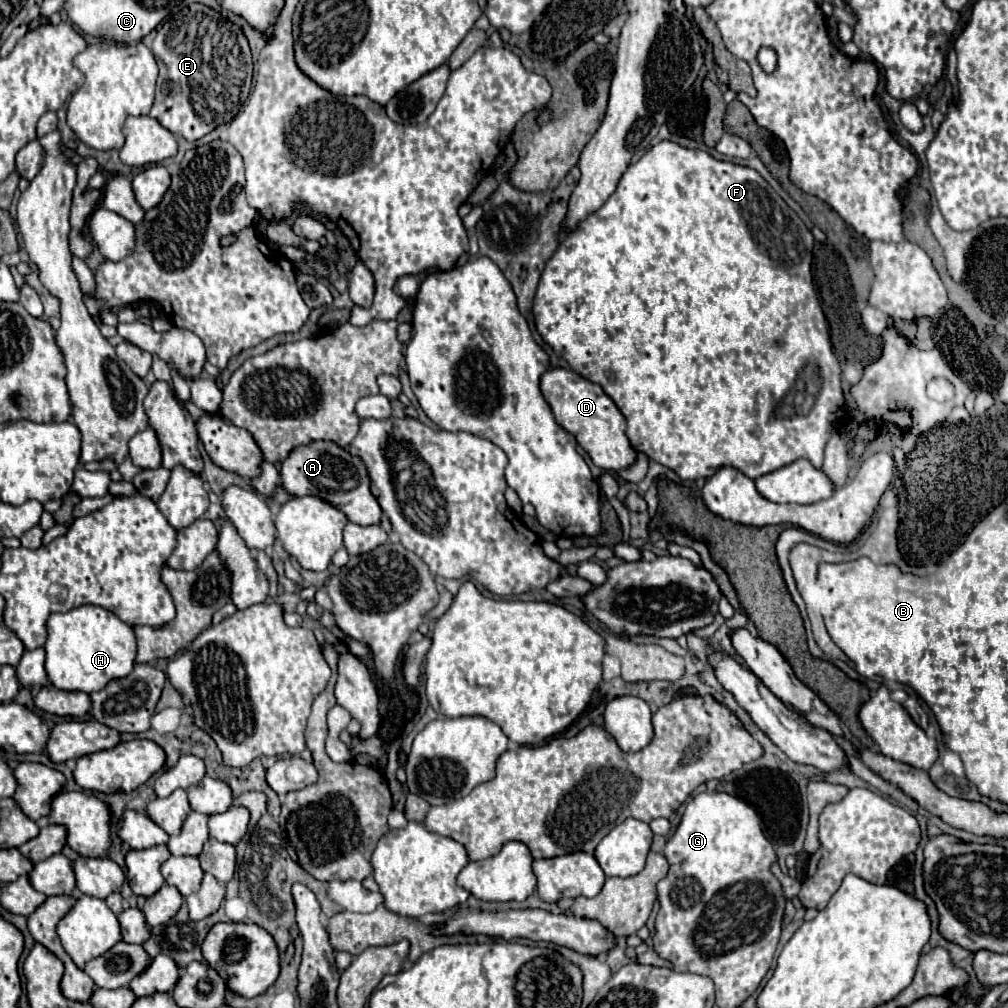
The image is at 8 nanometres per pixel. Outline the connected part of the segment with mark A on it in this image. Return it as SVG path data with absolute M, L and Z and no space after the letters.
M311 442L307 446L295 448L281 466L283 488L293 496L317 496L335 508L339 508L351 522L361 526L371 526L381 522L381 506L373 498L369 488L369 472L361 458L349 454L345 448L333 442Z

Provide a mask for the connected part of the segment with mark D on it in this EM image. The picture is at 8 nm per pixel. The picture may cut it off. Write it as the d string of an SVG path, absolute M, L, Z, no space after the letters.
M549 368L541 376L541 392L557 424L577 438L579 446L591 456L593 464L605 472L617 472L633 464L635 450L625 436L625 418L599 384L581 378L569 368Z

